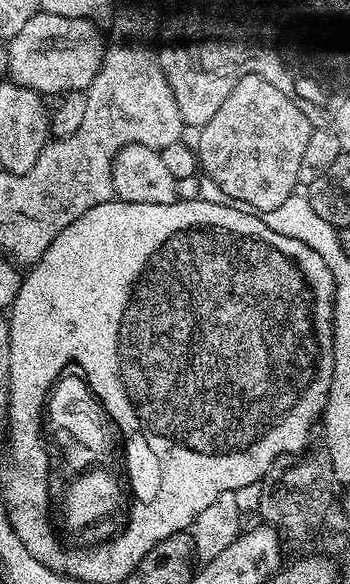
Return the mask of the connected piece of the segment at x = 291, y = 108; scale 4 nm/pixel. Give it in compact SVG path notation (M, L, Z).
M246 74L230 90L211 121L202 127L197 149L199 166L208 179L220 186L227 200L245 201L253 212L262 214L281 206L290 195L295 194L301 158L304 157L312 131L308 117L304 116L294 99L290 99L270 81L265 81L264 77Z

